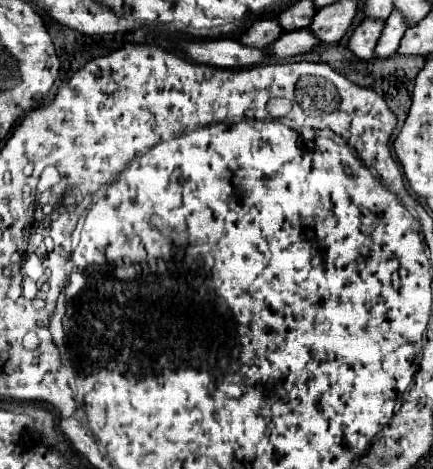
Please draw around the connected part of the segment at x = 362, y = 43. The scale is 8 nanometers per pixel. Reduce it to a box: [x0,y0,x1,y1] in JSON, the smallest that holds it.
[347,19,385,61]

